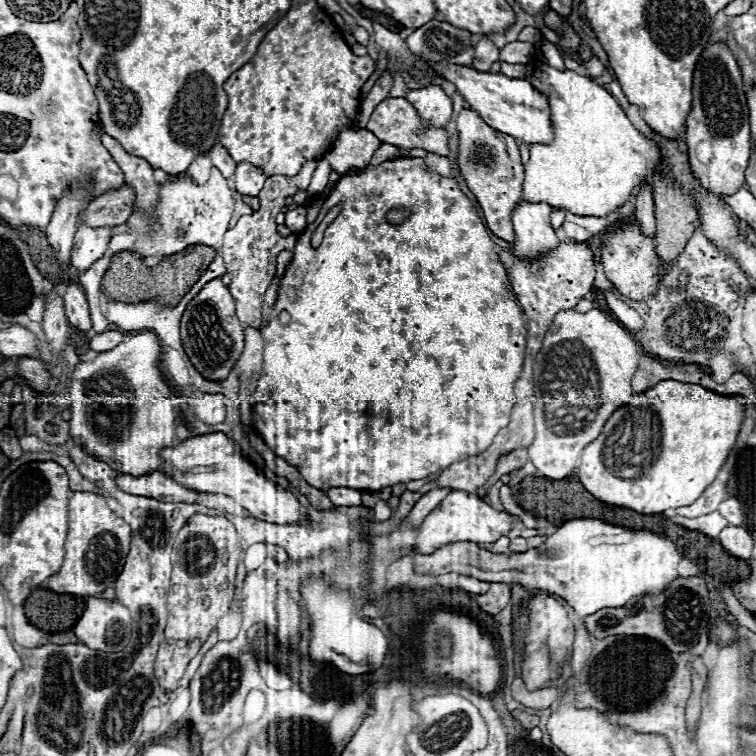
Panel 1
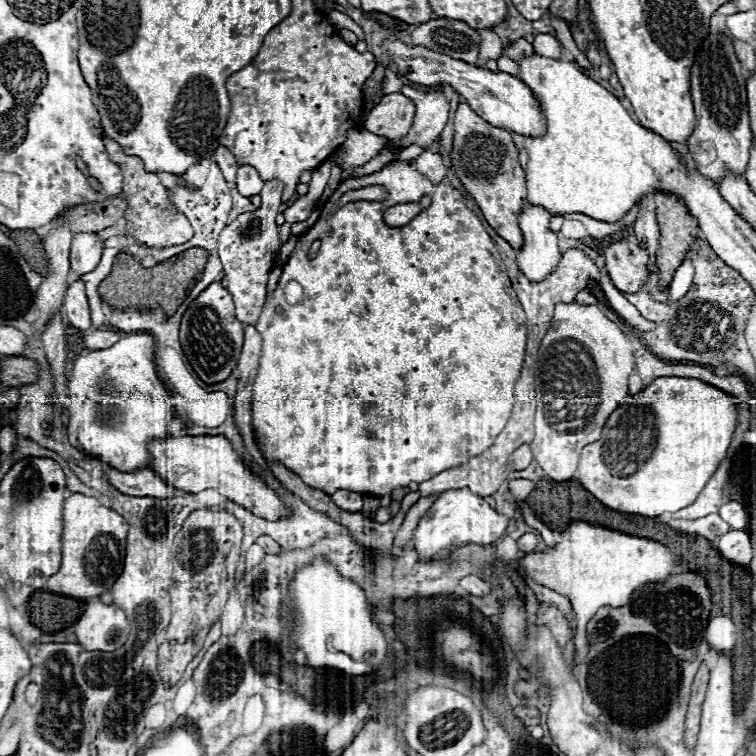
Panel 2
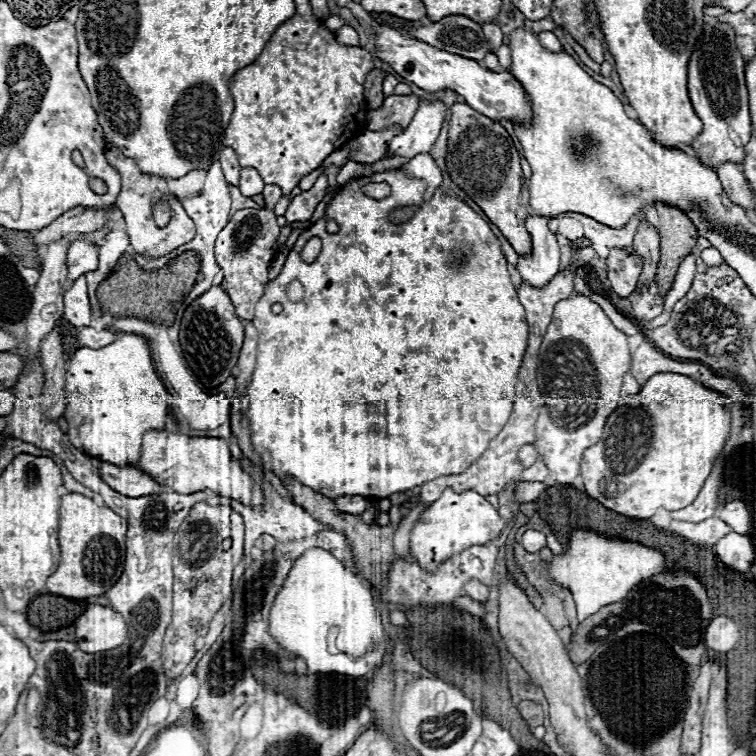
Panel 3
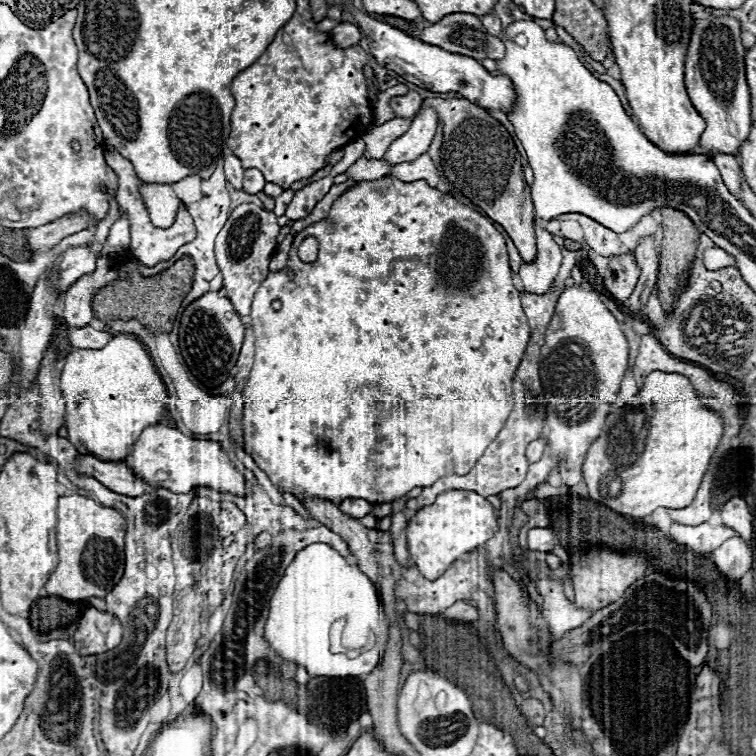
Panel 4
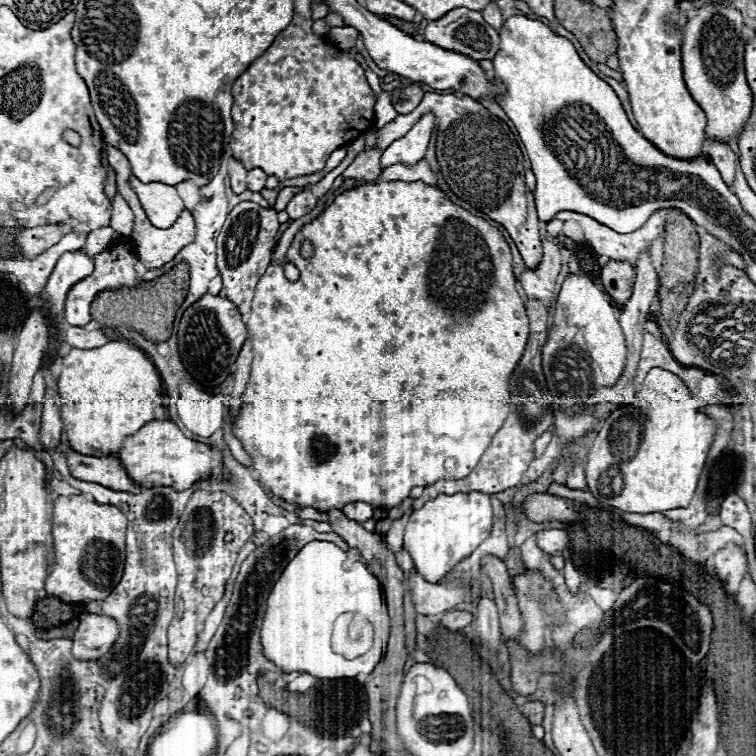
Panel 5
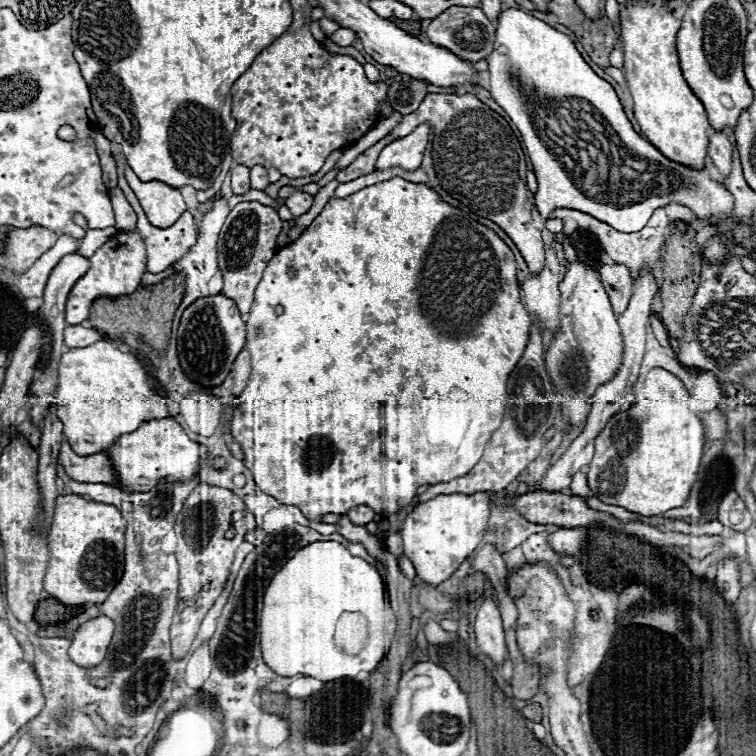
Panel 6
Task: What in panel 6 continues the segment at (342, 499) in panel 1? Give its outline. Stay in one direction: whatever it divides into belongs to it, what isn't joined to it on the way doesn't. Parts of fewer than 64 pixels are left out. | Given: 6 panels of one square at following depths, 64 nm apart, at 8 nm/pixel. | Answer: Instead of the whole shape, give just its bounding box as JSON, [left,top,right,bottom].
[346,506,374,526]

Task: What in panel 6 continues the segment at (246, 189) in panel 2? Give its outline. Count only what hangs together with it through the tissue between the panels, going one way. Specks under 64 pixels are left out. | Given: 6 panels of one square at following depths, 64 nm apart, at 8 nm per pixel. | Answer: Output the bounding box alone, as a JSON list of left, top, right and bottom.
[250,166,268,190]

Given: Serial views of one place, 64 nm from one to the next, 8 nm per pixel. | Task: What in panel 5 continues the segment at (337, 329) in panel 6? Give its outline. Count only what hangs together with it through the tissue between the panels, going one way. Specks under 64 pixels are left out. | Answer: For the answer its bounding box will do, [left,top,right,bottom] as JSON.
[234,180,552,510]

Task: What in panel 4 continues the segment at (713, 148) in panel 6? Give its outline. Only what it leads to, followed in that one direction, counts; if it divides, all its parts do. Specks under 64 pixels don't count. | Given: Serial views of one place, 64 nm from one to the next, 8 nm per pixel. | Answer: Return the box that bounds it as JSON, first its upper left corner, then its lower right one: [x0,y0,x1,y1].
[714,154,742,200]

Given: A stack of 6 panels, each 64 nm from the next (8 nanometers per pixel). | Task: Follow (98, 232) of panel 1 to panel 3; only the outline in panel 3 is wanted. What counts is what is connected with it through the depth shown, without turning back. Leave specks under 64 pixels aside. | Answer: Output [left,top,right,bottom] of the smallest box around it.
[68,240,98,280]

